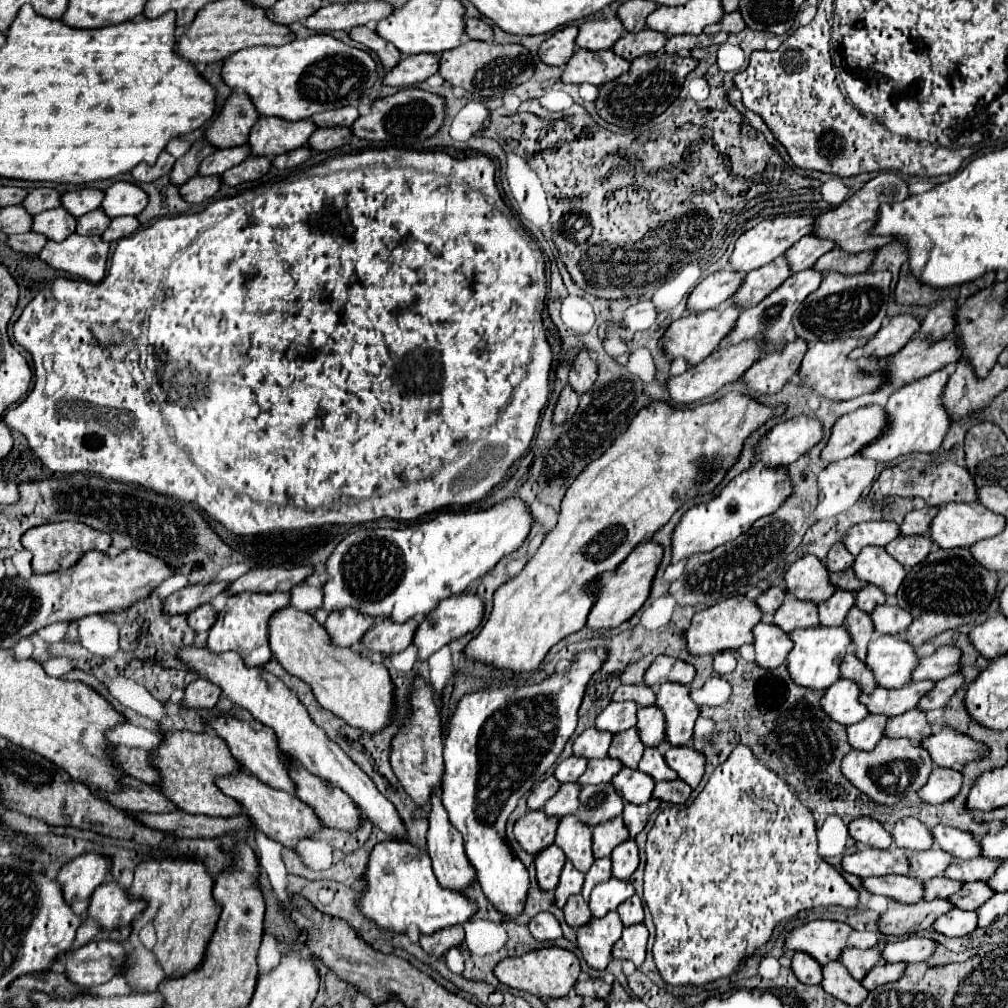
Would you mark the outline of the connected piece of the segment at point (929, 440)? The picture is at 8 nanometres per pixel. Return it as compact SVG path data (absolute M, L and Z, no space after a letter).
M940 369L928 377L922 377L894 391L886 405L886 417L888 417L886 429L882 431L880 437L876 437L870 445L866 445L858 455L880 461L880 463L888 463L910 453L936 453L950 427L950 417L940 405L940 397L942 397L946 381L948 381L948 371Z

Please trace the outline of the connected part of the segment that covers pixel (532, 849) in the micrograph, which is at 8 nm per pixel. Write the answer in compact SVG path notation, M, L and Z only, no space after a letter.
M542 809L526 811L514 823L514 835L528 853L536 855L540 849L554 843L556 827L558 827L558 817L546 817Z

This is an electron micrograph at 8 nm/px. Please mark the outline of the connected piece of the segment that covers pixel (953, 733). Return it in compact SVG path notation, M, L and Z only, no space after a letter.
M946 727L924 739L922 747L930 751L934 765L952 769L962 769L966 763L978 761L986 757L986 753L990 753L986 745L974 741L970 735L958 733L958 729L952 727Z

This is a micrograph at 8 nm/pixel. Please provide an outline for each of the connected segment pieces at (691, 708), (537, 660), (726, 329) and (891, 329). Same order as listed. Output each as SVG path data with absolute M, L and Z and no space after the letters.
M670 681L660 685L656 689L656 705L666 715L666 741L670 745L686 745L700 715L700 707L690 699L690 687Z
M728 393L724 399L698 405L696 409L670 407L664 401L656 401L642 409L630 427L614 441L614 445L574 479L566 491L566 497L562 499L556 527L544 537L540 549L528 561L522 573L496 589L488 621L484 623L482 631L464 647L462 655L468 661L514 673L538 669L552 645L584 627L588 611L594 603L588 583L604 571L614 571L640 541L650 539L662 525L666 525L672 513L684 501L710 493L736 463L744 439L758 425L766 423L774 415L780 415L782 411L784 407L770 409L740 393Z
M724 303L720 309L710 309L704 313L694 313L694 315L684 315L682 319L674 321L666 333L664 333L664 353L670 355L672 359L684 357L690 365L698 365L702 359L706 359L716 347L718 343L730 333L730 329L734 327L734 319L738 319L740 307L734 307L732 303Z
M898 315L888 319L888 323L884 323L880 327L880 331L868 339L864 345L856 347L850 353L850 359L858 359L858 357L888 357L898 353L898 349L902 349L918 331L920 327L920 319L912 317L912 315Z

